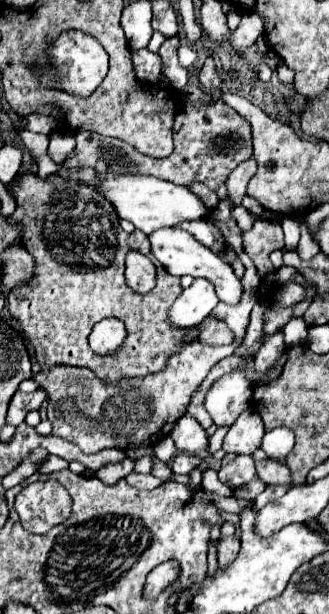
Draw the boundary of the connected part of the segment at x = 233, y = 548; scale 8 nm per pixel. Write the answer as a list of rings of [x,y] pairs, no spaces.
[[[221,537],[219,549],[217,549],[217,561],[219,567],[229,567],[235,561],[235,555],[239,553],[239,537]]]

